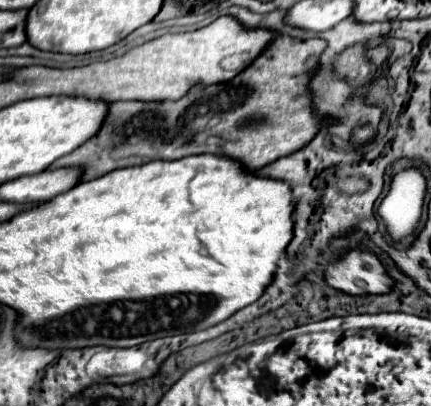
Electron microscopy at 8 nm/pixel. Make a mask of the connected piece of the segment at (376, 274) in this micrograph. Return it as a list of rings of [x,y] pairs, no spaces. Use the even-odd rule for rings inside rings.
[[[367,249],[349,251],[343,259],[333,263],[327,271],[327,283],[351,295],[387,293],[393,285],[393,281],[385,275],[383,265]],[[357,281],[363,281],[363,287]]]

